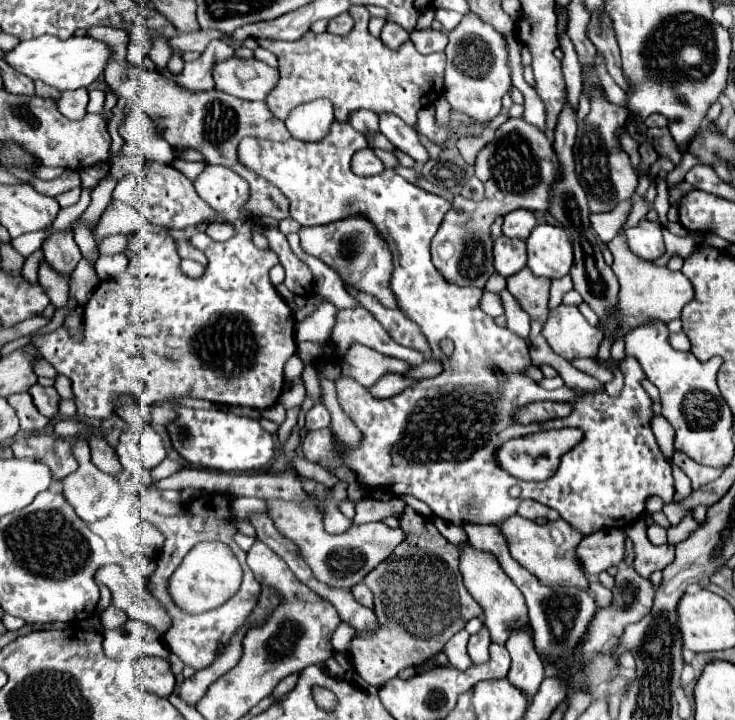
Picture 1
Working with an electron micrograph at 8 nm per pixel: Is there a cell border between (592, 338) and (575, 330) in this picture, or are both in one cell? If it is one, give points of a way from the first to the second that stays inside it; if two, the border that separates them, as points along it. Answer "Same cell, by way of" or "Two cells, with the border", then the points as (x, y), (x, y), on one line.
Same cell, by way of (581, 339)

